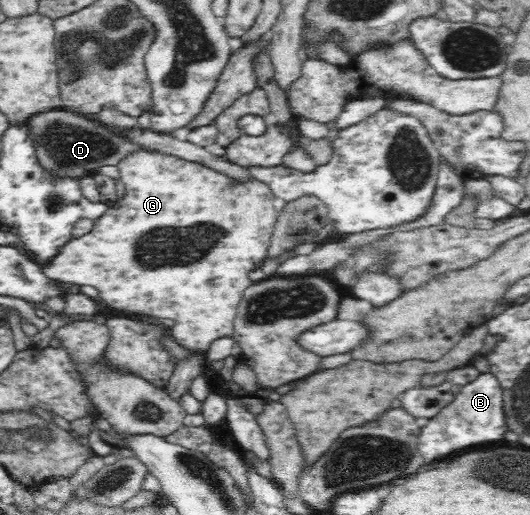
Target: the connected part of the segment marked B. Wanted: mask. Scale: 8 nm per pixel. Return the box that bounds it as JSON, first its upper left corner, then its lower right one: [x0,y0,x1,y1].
[418,372,504,461]

